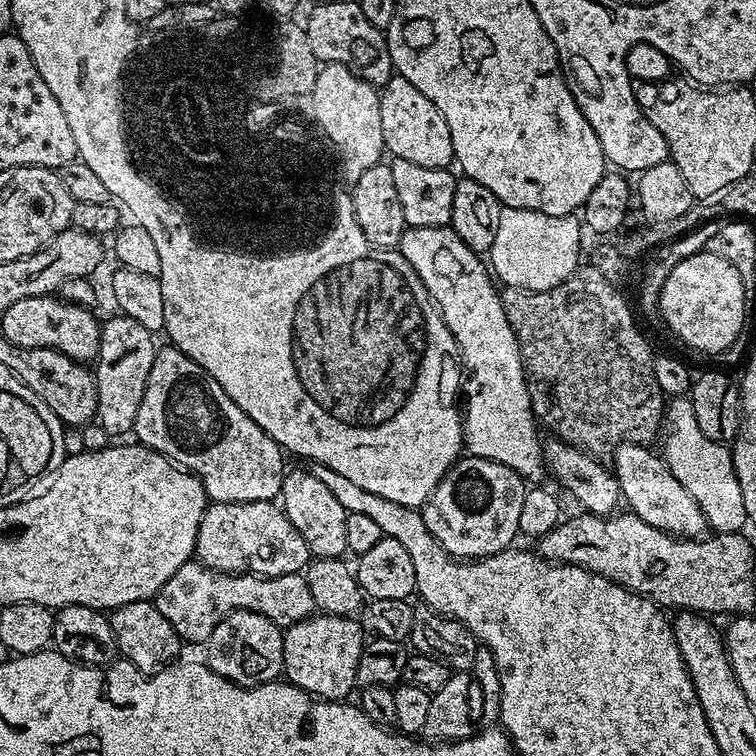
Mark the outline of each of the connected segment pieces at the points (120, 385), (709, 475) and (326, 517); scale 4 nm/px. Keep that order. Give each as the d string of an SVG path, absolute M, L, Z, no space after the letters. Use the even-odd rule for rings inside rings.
M116 314L113 320L104 320L100 331L100 355L94 361L94 375L96 377L96 403L95 419L102 427L105 427L112 438L120 438L123 432L131 433L136 426L138 418L138 406L142 406L142 398L146 394L146 386L150 378L150 372L154 366L154 360L158 351L153 333L149 332L142 322L123 314Z
M676 398L667 405L666 420L673 428L663 437L662 455L668 468L698 502L713 533L744 532L748 523L746 502L732 461L733 449L727 443L712 441L699 428L695 406L688 398Z
M310 470L287 471L281 488L280 500L287 516L302 534L311 553L318 558L343 557L347 553L347 522L349 513L337 495Z

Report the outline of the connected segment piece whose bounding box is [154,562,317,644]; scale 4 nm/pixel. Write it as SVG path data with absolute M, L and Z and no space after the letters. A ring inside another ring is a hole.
M189 562L181 566L162 586L154 598L158 610L166 617L166 622L174 626L181 641L200 644L211 641L216 627L228 616L242 610L250 610L270 618L285 630L307 620L317 611L314 595L311 594L307 575L295 572L285 576L254 576L235 572L220 572L199 562Z

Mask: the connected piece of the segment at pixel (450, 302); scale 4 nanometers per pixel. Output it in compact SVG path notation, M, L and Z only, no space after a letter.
M452 226L408 228L398 250L428 287L463 357L465 354L468 358L472 376L488 403L472 404L468 413L463 413L467 451L502 466L510 466L510 470L519 476L531 478L538 475L540 467L543 469L546 464L546 448L542 440L540 444L541 425L534 411L534 392L526 371L522 341L509 320L501 293L490 275L489 265L480 261L483 260L481 253L472 249Z

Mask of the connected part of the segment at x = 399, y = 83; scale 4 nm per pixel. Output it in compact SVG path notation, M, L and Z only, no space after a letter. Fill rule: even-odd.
M403 74L393 75L392 79L383 85L380 105L384 147L395 159L414 162L414 166L447 169L453 167L456 146L450 126L442 110L438 110L438 106L434 106L434 102L430 102L430 98L426 98L426 94L418 90L418 86L414 86Z

